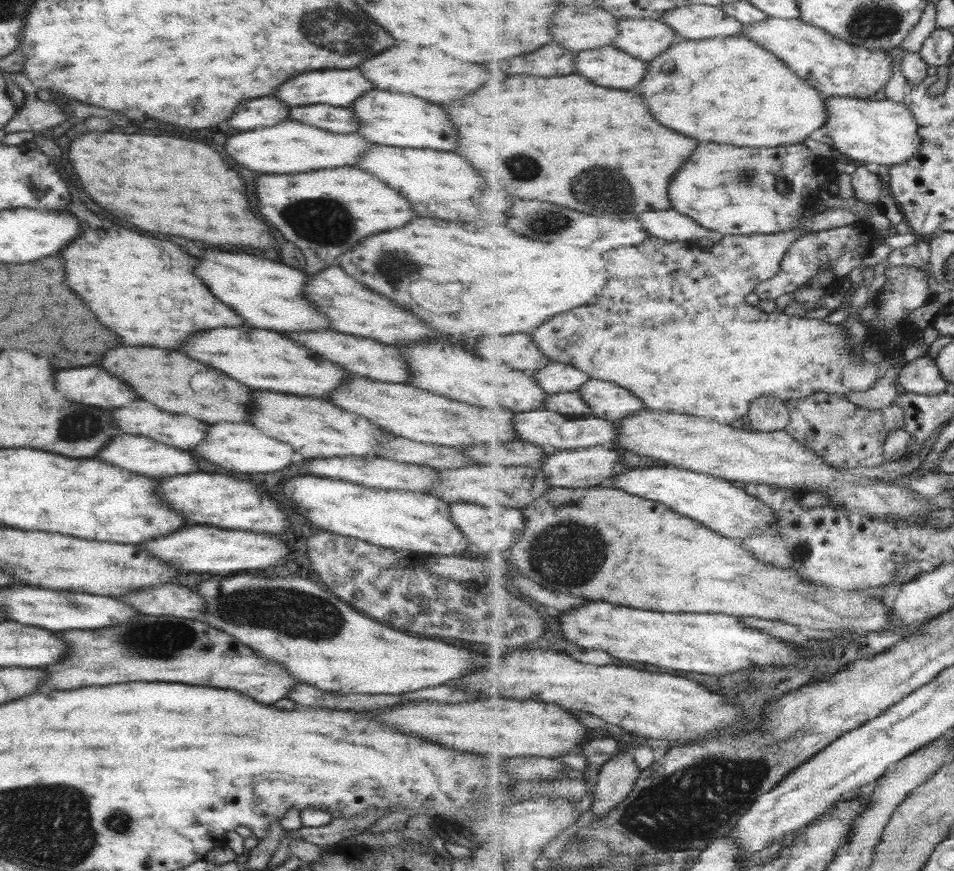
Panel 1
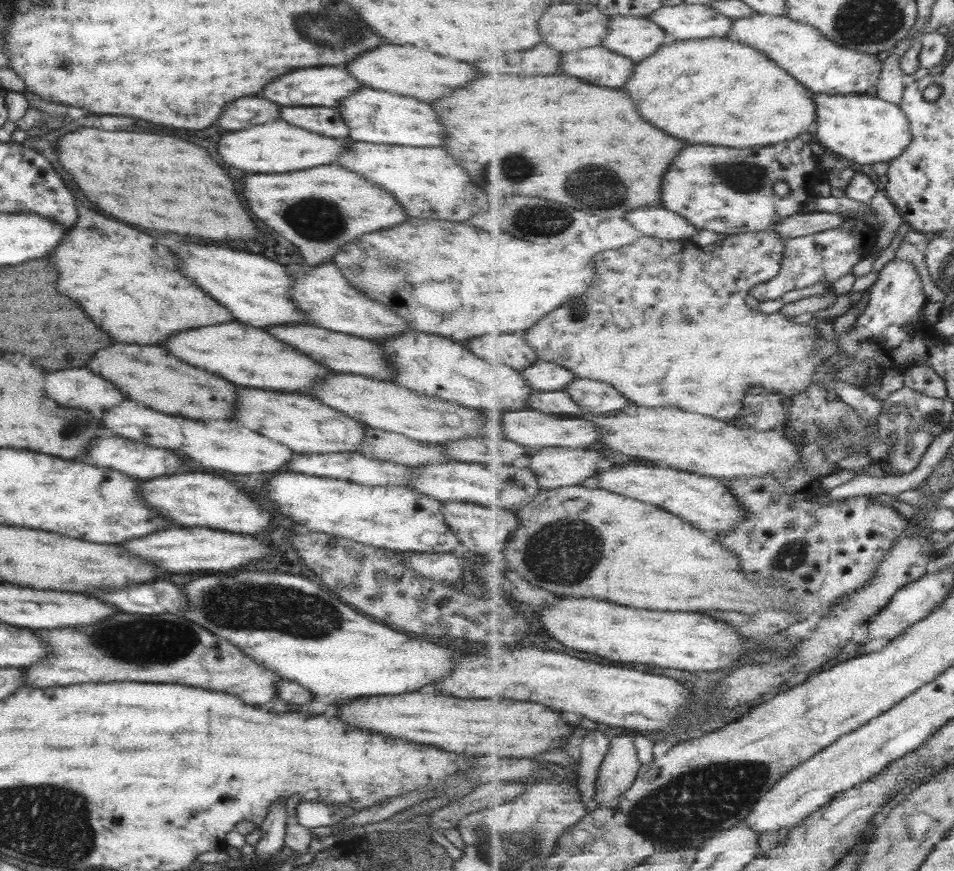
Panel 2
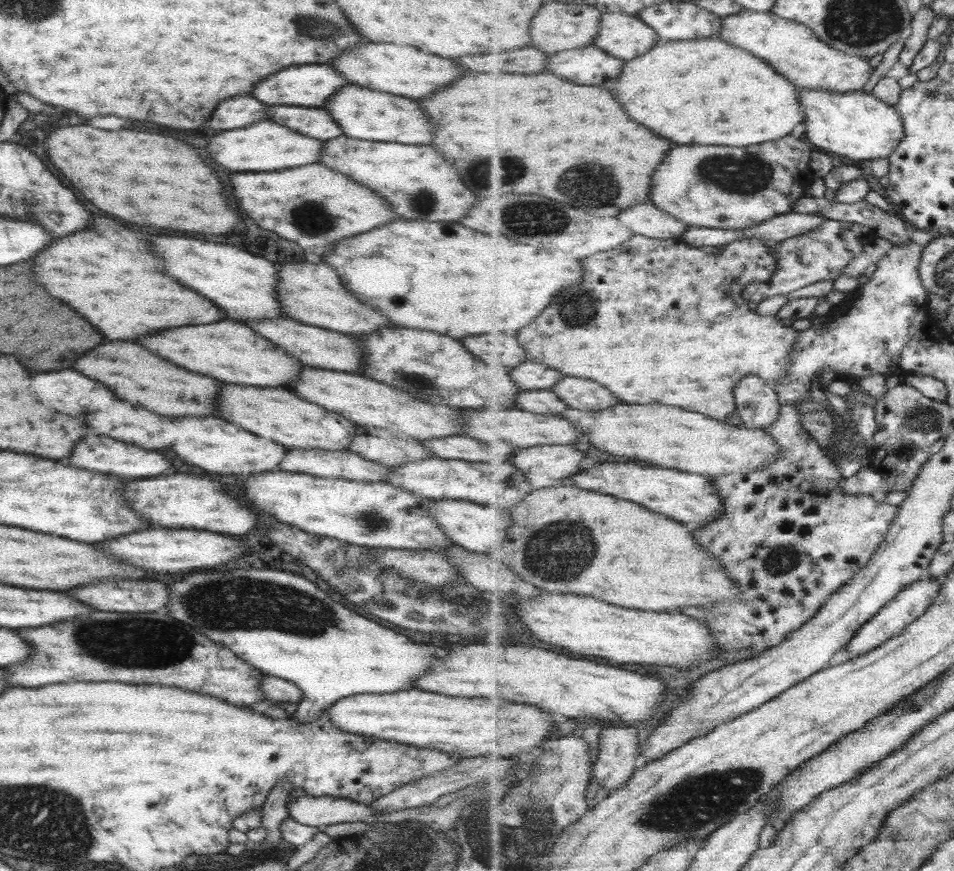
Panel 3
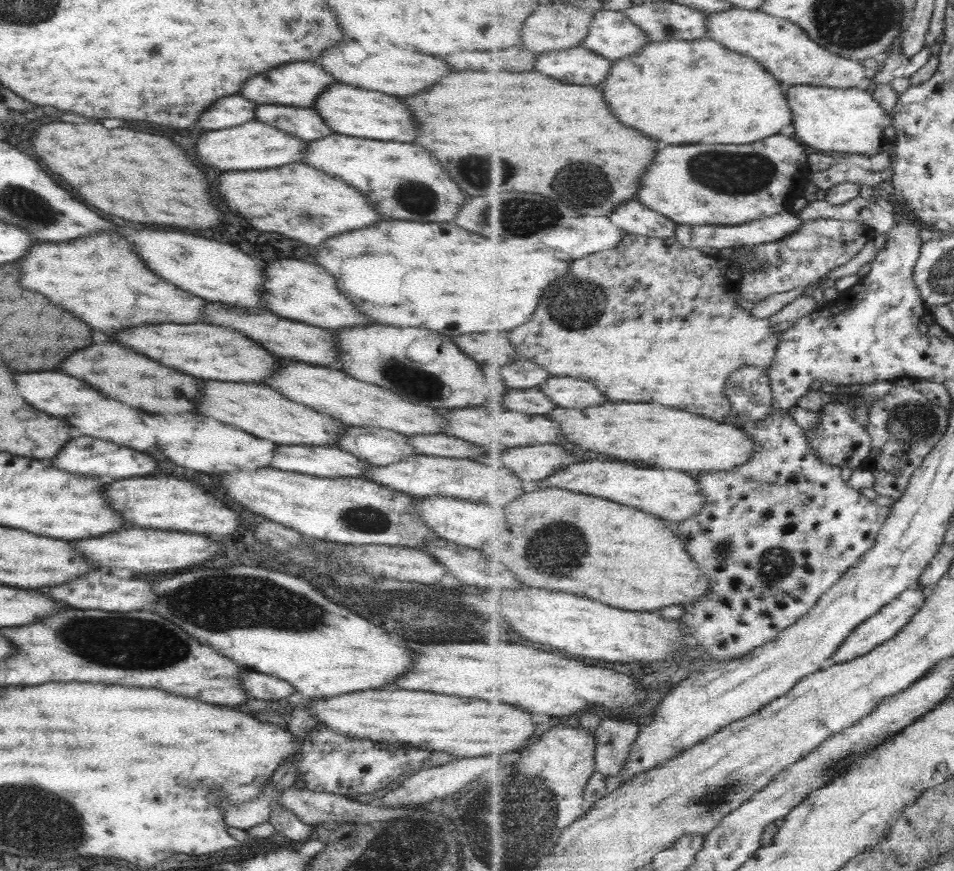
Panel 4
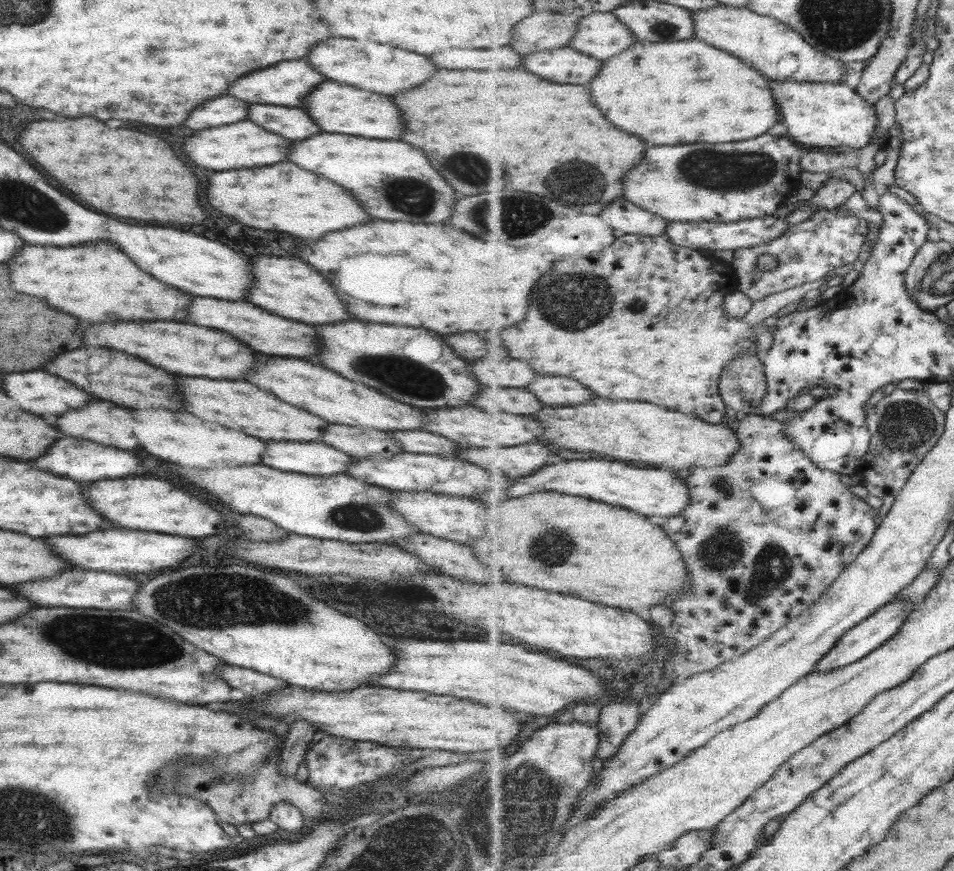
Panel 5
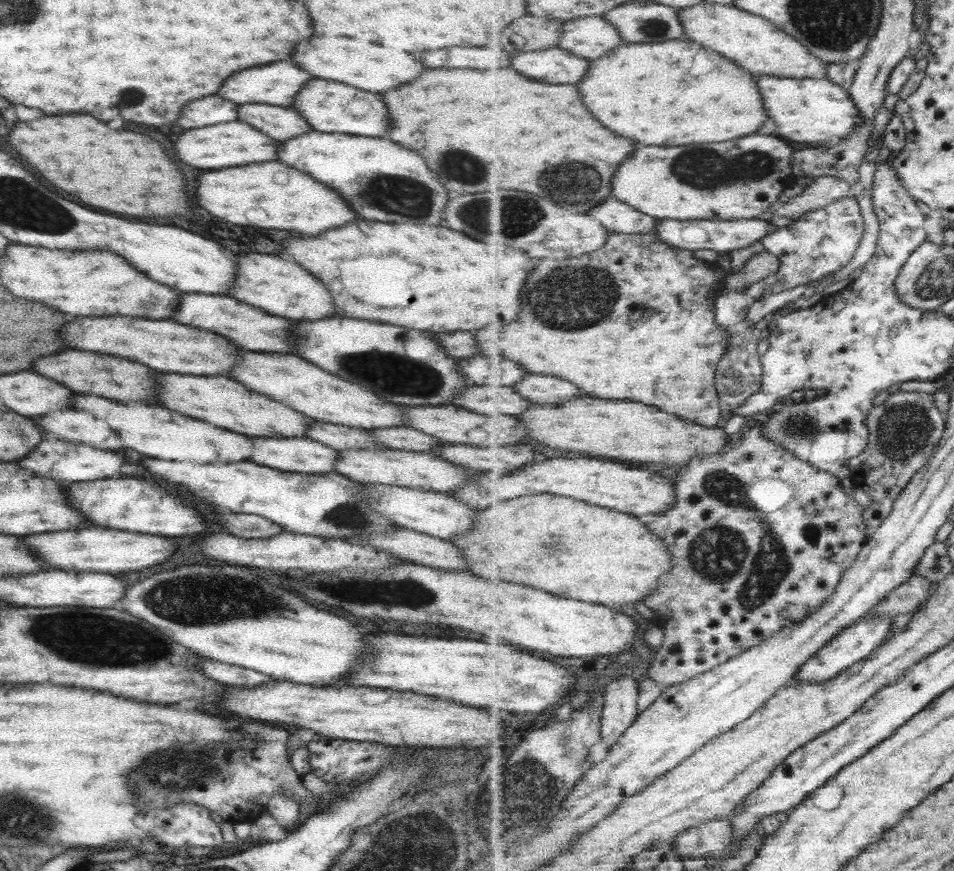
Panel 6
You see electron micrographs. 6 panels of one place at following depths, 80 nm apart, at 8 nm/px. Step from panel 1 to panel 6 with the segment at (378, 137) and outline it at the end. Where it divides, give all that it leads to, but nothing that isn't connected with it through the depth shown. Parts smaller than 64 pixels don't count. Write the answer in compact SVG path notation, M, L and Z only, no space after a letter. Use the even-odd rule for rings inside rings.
M307 80L303 88L299 88L293 104L293 110L301 114L301 118L315 130L331 134L335 132L351 136L383 136L387 130L387 110L379 96L371 92L361 92L331 80Z

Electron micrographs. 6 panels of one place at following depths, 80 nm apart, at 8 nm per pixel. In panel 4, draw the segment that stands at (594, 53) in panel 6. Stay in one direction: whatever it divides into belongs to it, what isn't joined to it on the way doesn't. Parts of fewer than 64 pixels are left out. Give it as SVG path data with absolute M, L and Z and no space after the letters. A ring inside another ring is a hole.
M604 8L594 14L591 32L584 38L583 45L616 61L637 54L649 42L648 33L623 11Z

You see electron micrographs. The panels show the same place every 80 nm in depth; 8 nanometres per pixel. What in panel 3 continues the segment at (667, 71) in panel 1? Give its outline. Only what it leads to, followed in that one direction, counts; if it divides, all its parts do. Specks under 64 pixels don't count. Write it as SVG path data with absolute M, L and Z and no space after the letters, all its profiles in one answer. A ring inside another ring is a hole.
M719 37L660 42L649 50L648 53L628 60L625 63L625 68L623 68L623 73L621 73L621 80L617 78L615 82L611 82L607 86L615 94L615 97L621 100L623 108L627 110L627 114L633 120L645 124L647 128L651 128L659 136L665 136L665 138L669 138L671 142L677 142L677 144L701 144L705 146L721 144L721 146L743 148L753 146L753 144L763 144L767 140L771 142L771 140L777 140L777 138L785 138L785 136L791 134L791 131L797 124L805 124L807 122L805 113L803 113L803 105L801 105L801 95L799 95L801 88L791 83L787 77L779 73L777 69L773 68L773 65L765 62L761 57Z

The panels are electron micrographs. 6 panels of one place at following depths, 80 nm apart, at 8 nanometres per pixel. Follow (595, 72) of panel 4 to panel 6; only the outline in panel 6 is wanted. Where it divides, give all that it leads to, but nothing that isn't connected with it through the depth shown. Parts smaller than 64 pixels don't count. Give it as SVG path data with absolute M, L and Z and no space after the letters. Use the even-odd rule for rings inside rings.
M557 46L512 53L510 68L548 84L578 85L589 74L591 67L591 59L577 56Z

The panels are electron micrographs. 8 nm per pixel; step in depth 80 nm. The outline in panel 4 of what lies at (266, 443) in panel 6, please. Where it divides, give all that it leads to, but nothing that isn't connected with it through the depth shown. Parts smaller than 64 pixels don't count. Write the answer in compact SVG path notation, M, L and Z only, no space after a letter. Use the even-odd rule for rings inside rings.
M277 446L269 467L319 478L362 478L369 464L337 446Z

